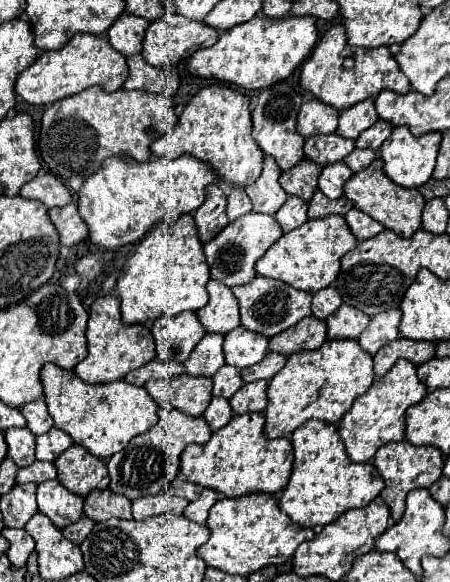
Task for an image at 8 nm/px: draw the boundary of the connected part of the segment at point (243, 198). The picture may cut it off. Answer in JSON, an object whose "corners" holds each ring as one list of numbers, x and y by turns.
{"corners":[[231,189,227,197,227,219,233,223,237,217,245,215,251,211,251,201,243,189]]}

